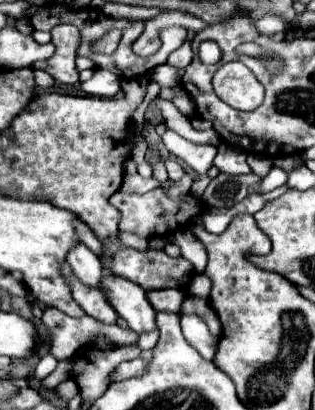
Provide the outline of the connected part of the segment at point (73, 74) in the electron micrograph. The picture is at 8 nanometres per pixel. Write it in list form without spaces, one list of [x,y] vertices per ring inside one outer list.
[[[60,23],[50,33],[56,51],[50,59],[34,63],[32,69],[44,69],[60,83],[76,83],[78,81],[76,51],[80,47],[80,31],[70,23]]]

